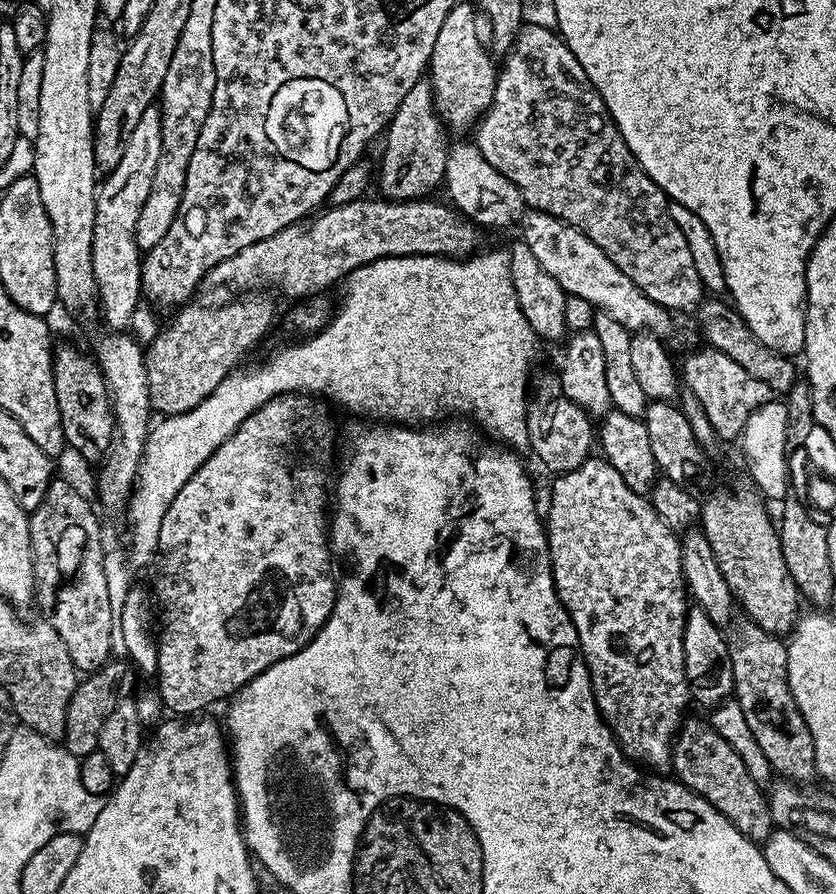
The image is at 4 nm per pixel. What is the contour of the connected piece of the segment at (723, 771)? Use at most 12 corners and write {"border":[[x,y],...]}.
{"border":[[685,719],[675,779],[748,840],[774,830],[761,781],[707,719]]}

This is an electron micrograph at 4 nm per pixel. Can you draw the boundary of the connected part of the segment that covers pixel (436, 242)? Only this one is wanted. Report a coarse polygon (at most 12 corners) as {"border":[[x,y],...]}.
{"border":[[436,198],[325,207],[218,262],[207,287],[310,298],[387,256],[464,258]]}

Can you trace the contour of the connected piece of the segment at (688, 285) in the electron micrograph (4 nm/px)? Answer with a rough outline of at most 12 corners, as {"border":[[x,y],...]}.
{"border":[[525,23],[474,128],[646,298],[706,289],[563,36]]}

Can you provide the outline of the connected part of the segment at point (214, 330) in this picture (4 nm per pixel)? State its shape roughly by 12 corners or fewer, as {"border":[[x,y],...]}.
{"border":[[271,295],[196,302],[149,344],[153,413],[194,410],[271,330]]}

